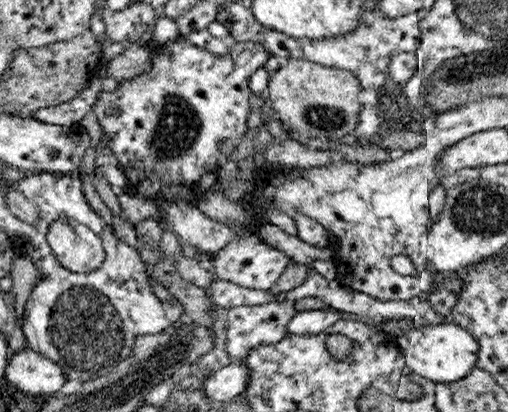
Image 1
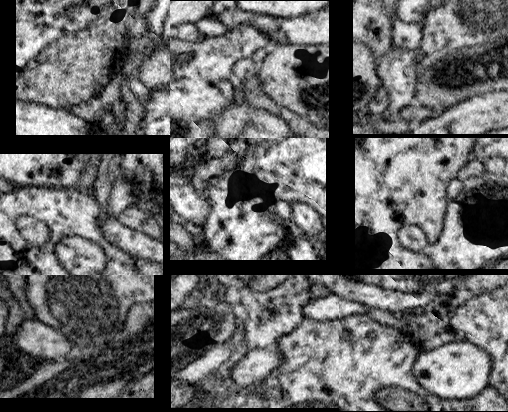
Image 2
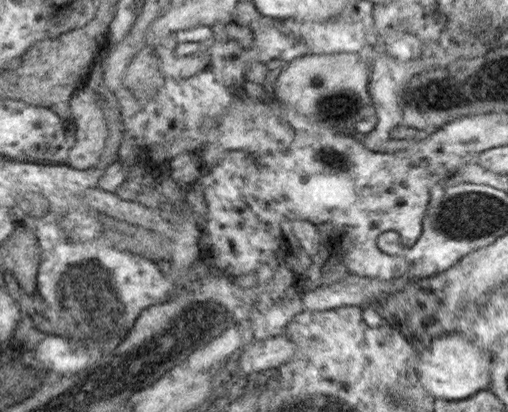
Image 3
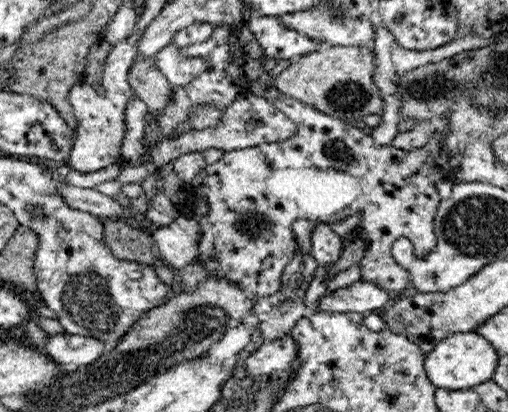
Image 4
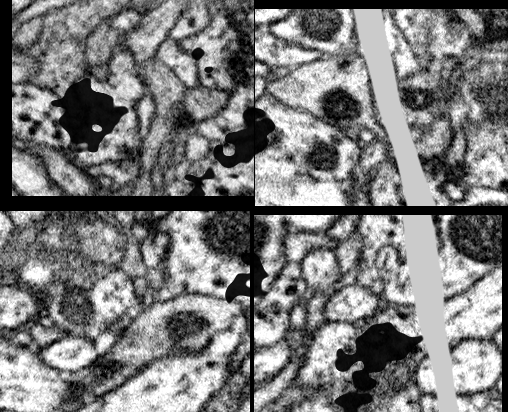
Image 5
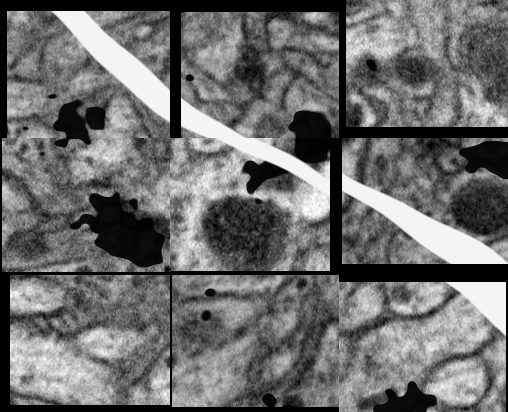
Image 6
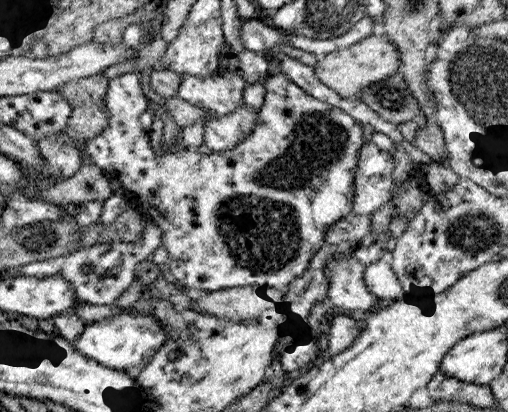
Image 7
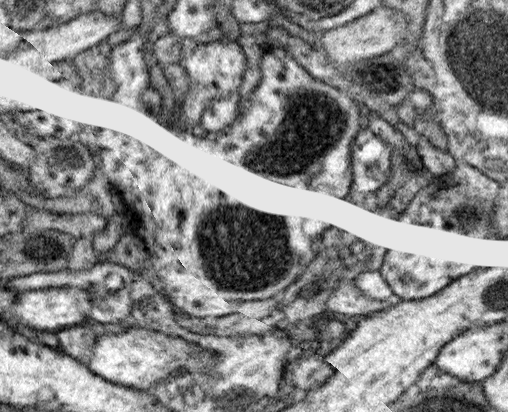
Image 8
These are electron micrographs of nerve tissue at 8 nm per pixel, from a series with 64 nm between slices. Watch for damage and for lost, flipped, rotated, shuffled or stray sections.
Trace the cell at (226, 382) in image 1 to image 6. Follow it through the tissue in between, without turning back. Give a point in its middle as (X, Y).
(278, 366)

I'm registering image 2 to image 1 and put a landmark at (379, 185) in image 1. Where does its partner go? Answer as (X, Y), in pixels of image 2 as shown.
(392, 157)

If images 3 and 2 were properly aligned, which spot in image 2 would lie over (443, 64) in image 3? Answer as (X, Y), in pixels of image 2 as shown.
(455, 44)

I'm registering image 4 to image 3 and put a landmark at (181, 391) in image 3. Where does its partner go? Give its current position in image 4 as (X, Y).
(180, 392)

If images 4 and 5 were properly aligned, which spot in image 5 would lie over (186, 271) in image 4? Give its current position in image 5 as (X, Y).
(161, 279)

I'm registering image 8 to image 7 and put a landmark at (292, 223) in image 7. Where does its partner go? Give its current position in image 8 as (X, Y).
(279, 237)

